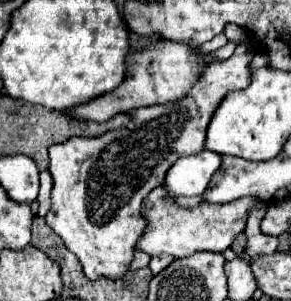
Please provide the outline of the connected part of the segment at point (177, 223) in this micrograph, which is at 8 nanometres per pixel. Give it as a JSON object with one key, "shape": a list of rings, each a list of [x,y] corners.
{"shape":[[[155,188],[147,200],[145,200],[145,210],[143,218],[147,222],[143,230],[143,238],[135,244],[137,252],[145,252],[149,256],[159,256],[159,254],[171,254],[173,258],[185,258],[195,252],[225,252],[233,238],[245,228],[247,212],[261,200],[257,198],[241,198],[229,204],[199,204],[197,208],[177,208],[175,204],[165,200],[167,192],[161,188]]]}

